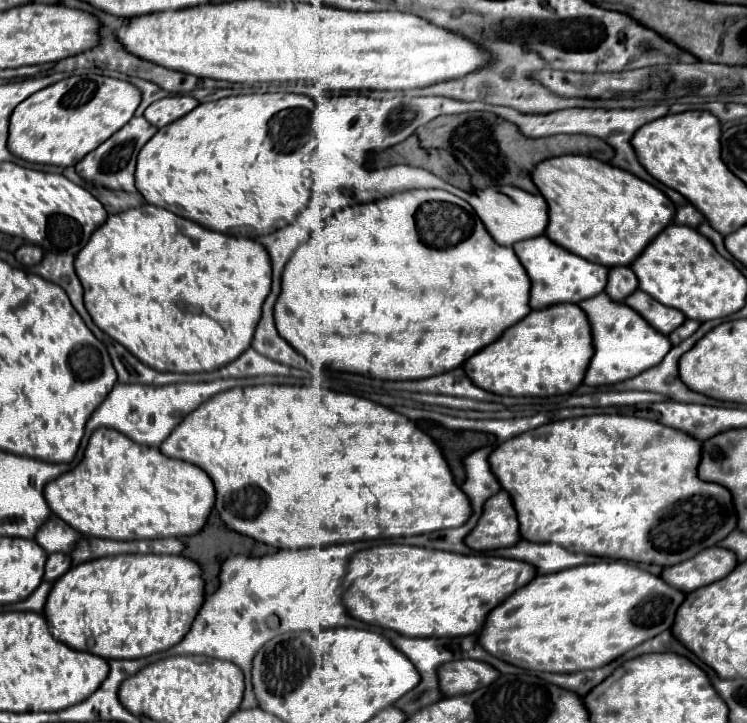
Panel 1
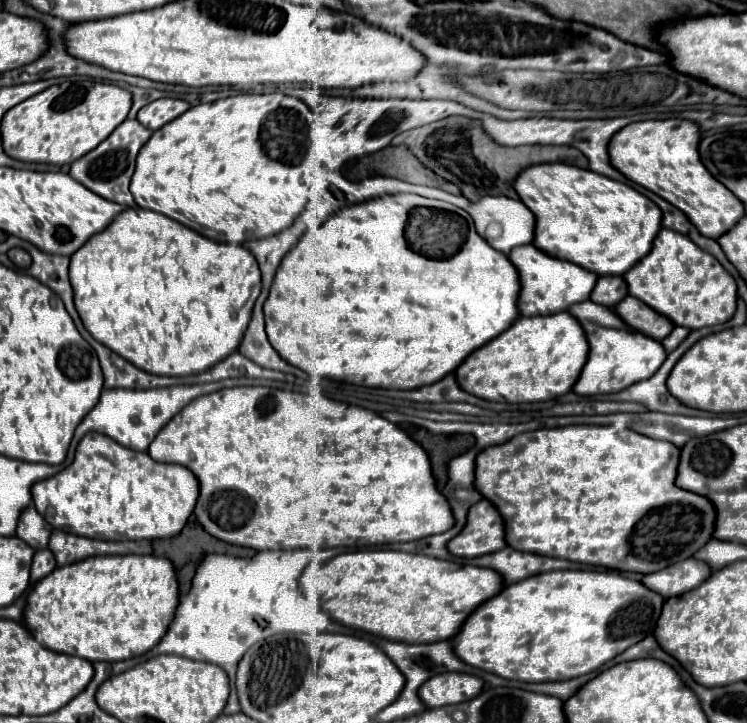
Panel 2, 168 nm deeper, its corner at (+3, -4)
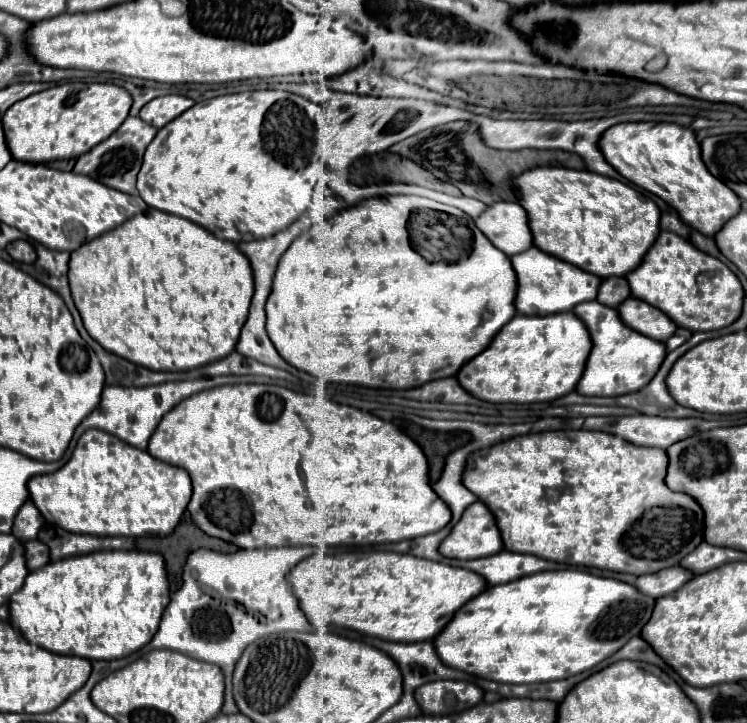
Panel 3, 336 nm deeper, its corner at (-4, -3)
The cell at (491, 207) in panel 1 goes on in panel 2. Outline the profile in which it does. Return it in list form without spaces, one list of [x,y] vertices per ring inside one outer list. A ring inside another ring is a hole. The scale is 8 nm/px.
[[[482,197],[468,207],[474,219],[476,231],[500,253],[512,251],[524,243],[532,243],[534,237],[534,215],[524,207],[522,201],[508,197]],[[492,225],[500,225],[500,237],[492,239]]]

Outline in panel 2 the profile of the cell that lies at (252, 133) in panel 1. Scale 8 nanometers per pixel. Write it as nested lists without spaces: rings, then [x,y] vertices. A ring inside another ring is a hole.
[[[282,93],[236,95],[190,107],[168,127],[154,131],[140,149],[130,183],[136,205],[176,219],[220,243],[238,245],[248,239],[280,233],[294,223],[308,203],[308,181],[300,167],[308,153],[310,127],[304,117],[308,111],[310,107],[304,101]]]

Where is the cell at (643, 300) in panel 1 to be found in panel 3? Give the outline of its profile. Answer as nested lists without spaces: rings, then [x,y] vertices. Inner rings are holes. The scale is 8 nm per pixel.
[[[627,298],[625,302],[621,302],[621,306],[617,310],[627,326],[631,326],[633,330],[639,330],[639,334],[647,334],[649,338],[655,338],[659,342],[665,342],[677,330],[675,322],[667,314],[663,314],[659,308],[643,302],[643,300],[637,300],[637,298]]]

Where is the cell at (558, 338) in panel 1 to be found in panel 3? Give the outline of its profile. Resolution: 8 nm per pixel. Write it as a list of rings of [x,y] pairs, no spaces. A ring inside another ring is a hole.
[[[573,312],[543,316],[515,316],[495,336],[487,350],[477,354],[463,370],[459,370],[459,384],[479,400],[487,402],[551,402],[575,390],[593,342],[587,328]]]

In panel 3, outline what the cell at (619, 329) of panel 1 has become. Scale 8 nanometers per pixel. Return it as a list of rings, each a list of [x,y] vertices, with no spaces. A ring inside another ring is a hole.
[[[581,302],[573,308],[573,312],[583,320],[587,326],[593,350],[587,360],[587,368],[583,378],[577,384],[577,392],[585,396],[621,396],[635,390],[641,390],[651,378],[657,374],[667,348],[663,342],[655,342],[629,326],[625,326],[617,314],[617,310],[603,306],[599,302]]]

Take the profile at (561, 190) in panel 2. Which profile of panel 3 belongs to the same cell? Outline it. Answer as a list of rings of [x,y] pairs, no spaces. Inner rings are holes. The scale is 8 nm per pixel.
[[[563,166],[531,168],[515,178],[515,188],[519,190],[519,204],[529,216],[533,244],[547,254],[555,254],[555,258],[563,258],[565,262],[579,266],[581,270],[591,270],[591,274],[599,278],[625,276],[635,270],[661,232],[659,206],[647,194],[589,170],[573,170]]]

